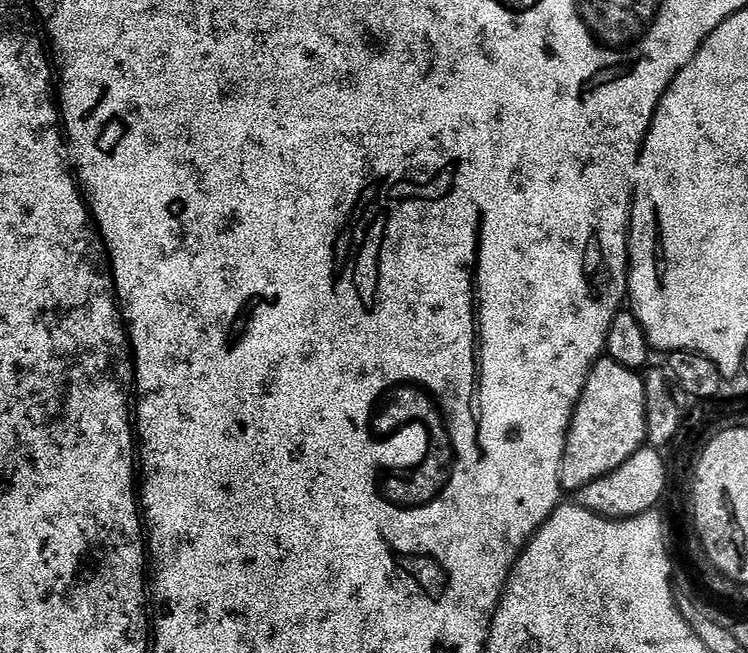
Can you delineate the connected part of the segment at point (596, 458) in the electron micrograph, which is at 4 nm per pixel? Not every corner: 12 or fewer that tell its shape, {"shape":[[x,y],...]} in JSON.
{"shape":[[601,358],[568,428],[575,494],[645,447],[640,372]]}

